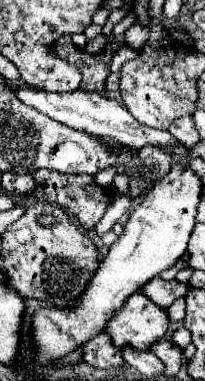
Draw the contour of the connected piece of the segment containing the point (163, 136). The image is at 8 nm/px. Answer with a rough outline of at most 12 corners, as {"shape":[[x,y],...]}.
{"shape":[[18,87],[22,103],[70,129],[132,149],[188,151],[102,93]]}

